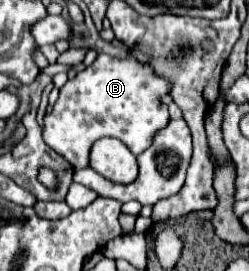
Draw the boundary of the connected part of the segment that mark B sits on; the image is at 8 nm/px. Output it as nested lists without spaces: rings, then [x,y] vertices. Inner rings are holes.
[[[99,54],[91,66],[77,72],[77,76],[59,90],[53,112],[45,116],[43,138],[59,155],[67,158],[75,170],[87,166],[93,142],[103,136],[113,136],[127,144],[133,154],[139,154],[151,144],[153,132],[165,128],[169,122],[167,106],[159,102],[159,96],[167,94],[167,90],[169,82],[157,78],[147,64]]]

